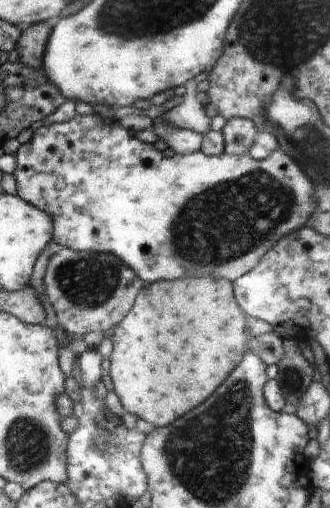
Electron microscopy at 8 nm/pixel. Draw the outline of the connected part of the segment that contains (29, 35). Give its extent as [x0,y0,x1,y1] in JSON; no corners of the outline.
[16,22,52,72]

